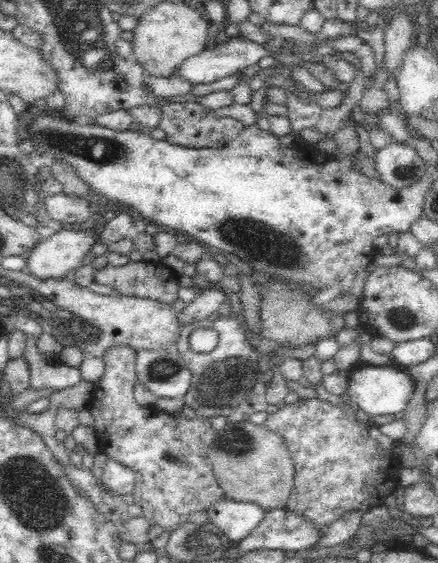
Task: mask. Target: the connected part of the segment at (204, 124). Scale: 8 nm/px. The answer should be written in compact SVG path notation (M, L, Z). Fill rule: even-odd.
M196 102L168 103L161 108L160 129L166 133L169 144L184 148L221 148L243 132L243 126L232 117L219 117L206 113Z

